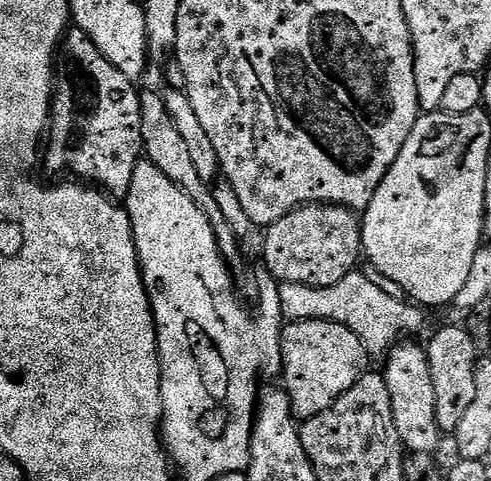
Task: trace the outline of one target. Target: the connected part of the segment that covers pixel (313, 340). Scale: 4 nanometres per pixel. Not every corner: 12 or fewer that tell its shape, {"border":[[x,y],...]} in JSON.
{"border":[[332,320],[290,321],[277,348],[300,421],[353,387],[369,353]]}

